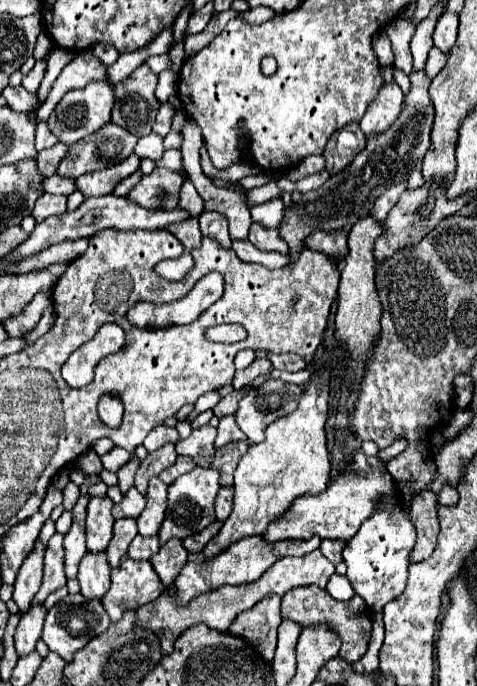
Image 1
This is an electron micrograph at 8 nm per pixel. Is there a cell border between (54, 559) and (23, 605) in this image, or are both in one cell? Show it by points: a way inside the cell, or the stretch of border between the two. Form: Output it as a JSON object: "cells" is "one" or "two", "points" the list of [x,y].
{"cells":"two","points":[[31,607],[32,601],[37,592],[39,591],[41,586],[41,580],[43,579],[46,546]]}

